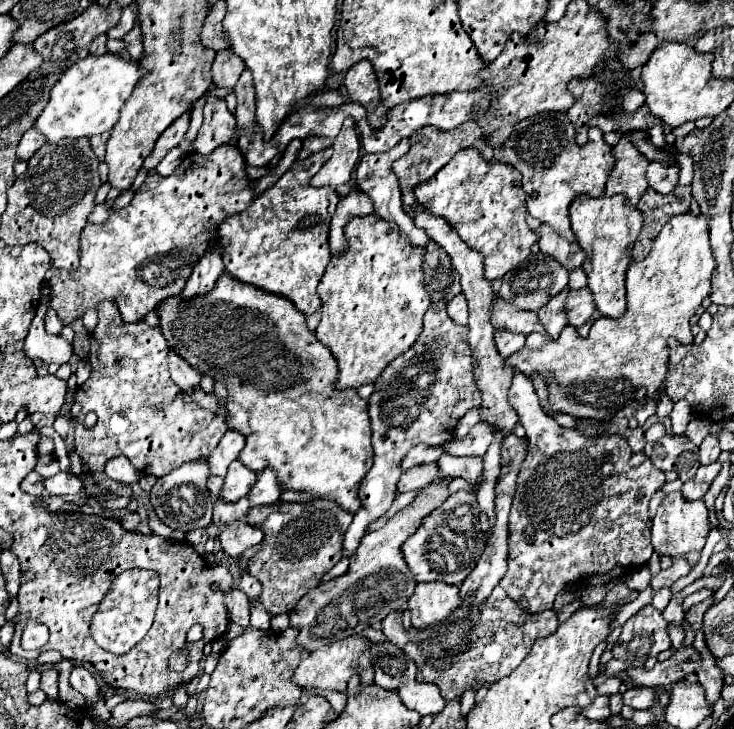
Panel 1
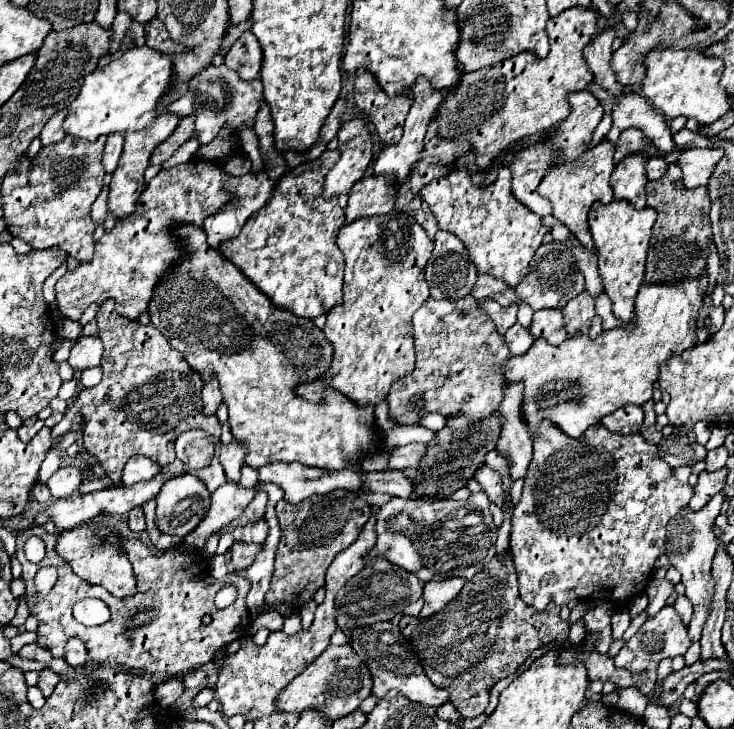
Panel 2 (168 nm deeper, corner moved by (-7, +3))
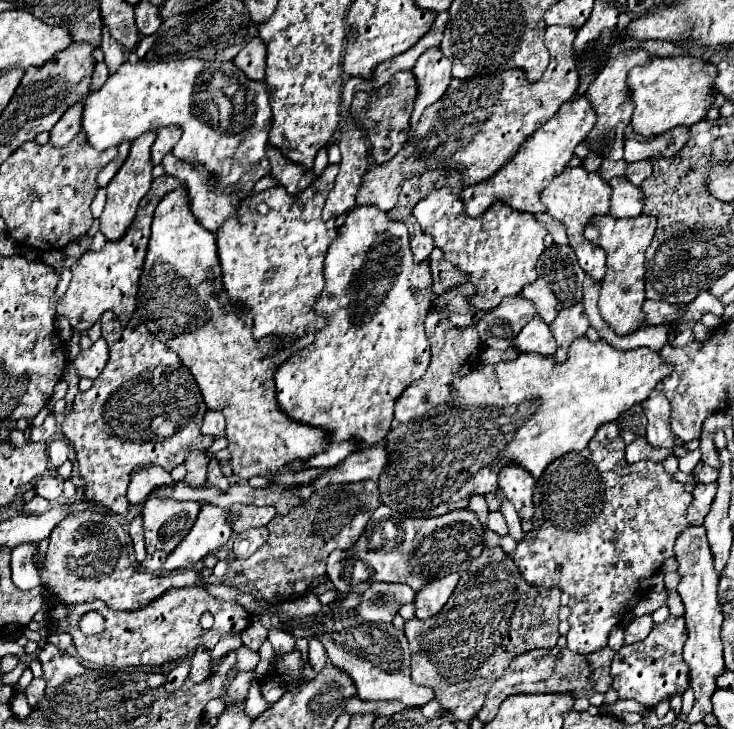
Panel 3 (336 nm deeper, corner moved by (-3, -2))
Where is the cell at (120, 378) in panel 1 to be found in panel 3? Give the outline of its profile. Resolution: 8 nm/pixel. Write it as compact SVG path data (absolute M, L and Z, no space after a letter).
M104 312L100 324L102 324L102 338L108 342L110 358L100 376L94 380L92 388L76 394L72 410L62 420L62 434L72 442L76 450L80 476L86 480L84 500L102 504L112 512L126 516L128 514L126 486L132 470L150 464L162 466L164 470L172 470L174 466L182 464L188 450L208 450L214 440L202 436L200 432L206 404L192 374L180 362L180 358L172 350L168 350L162 342L152 340L144 324L134 326L128 324L122 328L114 312Z

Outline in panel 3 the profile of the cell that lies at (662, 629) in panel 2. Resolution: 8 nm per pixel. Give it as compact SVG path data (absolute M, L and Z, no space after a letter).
M668 618L662 624L656 624L652 632L632 646L622 646L612 660L612 688L620 694L622 700L630 698L646 708L656 706L662 698L670 698L676 692L684 692L688 686L688 666L682 658L682 648L686 642L686 624L684 618Z

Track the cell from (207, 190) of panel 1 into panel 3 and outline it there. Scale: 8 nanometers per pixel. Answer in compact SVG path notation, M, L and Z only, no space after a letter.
M162 174L160 178L156 178L152 182L150 192L140 200L138 212L134 222L130 224L128 232L124 234L124 238L120 238L118 242L106 242L102 250L98 252L86 252L72 268L72 282L66 290L66 294L58 300L58 314L68 318L70 326L74 330L88 330L94 322L100 320L100 316L106 310L112 310L120 324L126 326L132 312L136 310L136 296L138 296L138 280L142 274L142 266L146 260L146 250L148 250L148 240L150 240L150 224L152 224L152 216L156 206L160 204L160 200L170 194L172 190L176 190L180 186L180 182L176 182L176 178Z

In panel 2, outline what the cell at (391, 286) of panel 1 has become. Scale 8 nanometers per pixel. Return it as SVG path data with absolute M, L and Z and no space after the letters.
M392 211L384 217L362 217L346 223L336 243L346 259L346 275L344 303L328 311L324 327L324 335L334 347L334 359L320 379L296 385L296 395L322 403L326 387L332 387L360 407L378 405L386 401L392 383L414 369L412 315L430 297L424 267L434 241L416 221Z

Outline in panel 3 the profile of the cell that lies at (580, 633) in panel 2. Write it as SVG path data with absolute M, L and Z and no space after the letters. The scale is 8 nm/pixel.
M608 422L604 426L600 426L600 430L596 432L596 436L592 438L590 446L584 448L582 452L570 452L570 454L564 454L556 460L552 460L542 476L538 478L536 482L536 488L534 488L534 516L532 516L532 530L524 532L524 538L518 542L514 554L512 554L512 560L514 564L520 568L522 572L522 578L530 584L530 586L536 586L536 588L558 588L560 592L566 592L570 594L570 630L566 634L568 638L568 648L572 652L578 652L578 654L590 654L590 652L596 652L596 650L602 650L608 642L608 634L610 630L622 622L622 614L634 610L634 606L648 598L650 594L650 582L644 582L648 578L652 578L658 568L664 564L666 558L672 558L674 556L674 538L680 530L684 530L684 526L688 526L686 522L686 508L688 504L692 502L692 494L684 490L684 484L676 482L670 474L664 472L662 464L660 462L652 462L652 460L640 460L640 462L634 462L632 466L626 462L624 458L624 440L620 438L620 430L616 426L616 422Z

